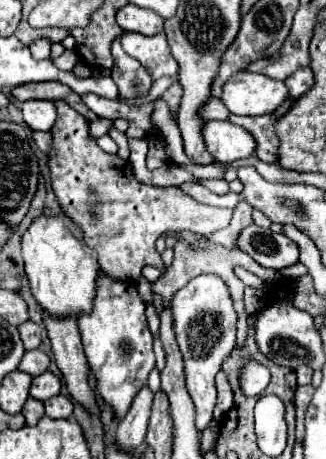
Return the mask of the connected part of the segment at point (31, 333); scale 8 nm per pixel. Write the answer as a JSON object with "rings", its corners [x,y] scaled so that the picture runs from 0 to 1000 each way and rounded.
{"rings":[[[80,699],[55,712],[67,747],[80,760],[117,760],[129,747],[129,708],[110,708],[104,699]]]}

